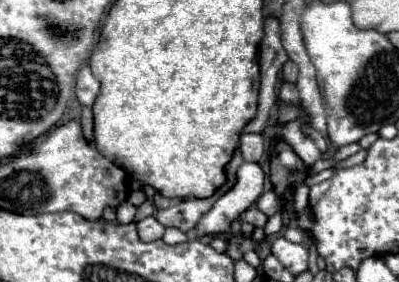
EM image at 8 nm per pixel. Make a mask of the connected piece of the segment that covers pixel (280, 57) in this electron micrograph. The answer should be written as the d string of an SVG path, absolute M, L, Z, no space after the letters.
M268 17L264 23L266 35L260 45L260 97L258 113L244 127L246 133L262 133L270 117L272 107L276 105L276 81L280 67L288 61L288 55L280 43L280 27L274 17Z

